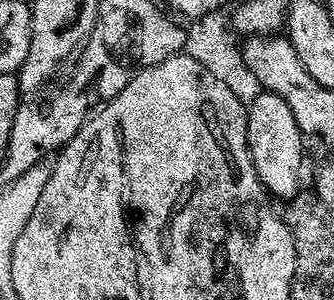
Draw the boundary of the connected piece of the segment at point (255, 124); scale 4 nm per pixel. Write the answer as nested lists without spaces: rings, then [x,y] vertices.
[[[262,90],[259,93],[254,101],[249,101],[246,109],[246,137],[248,138],[252,166],[271,197],[277,198],[279,196],[282,202],[289,202],[299,195],[298,187],[302,184],[302,143],[304,143],[304,137],[300,126],[296,126],[296,118],[284,98],[280,98],[275,92]]]

